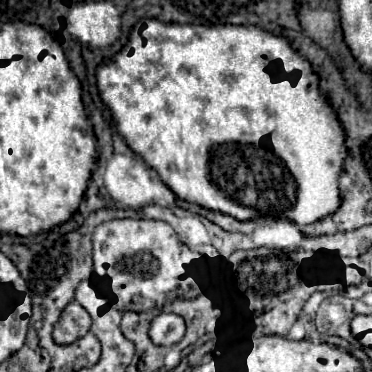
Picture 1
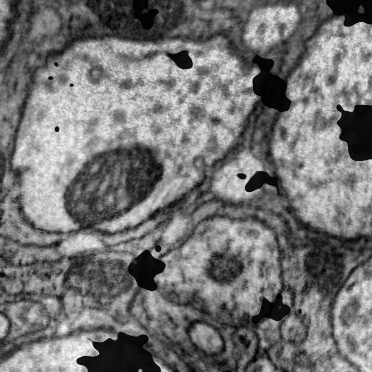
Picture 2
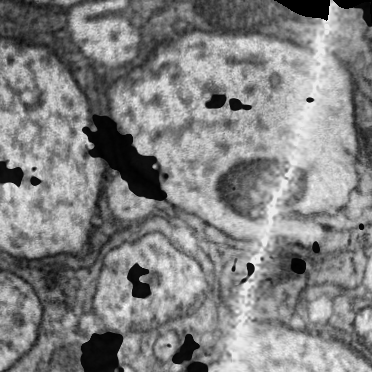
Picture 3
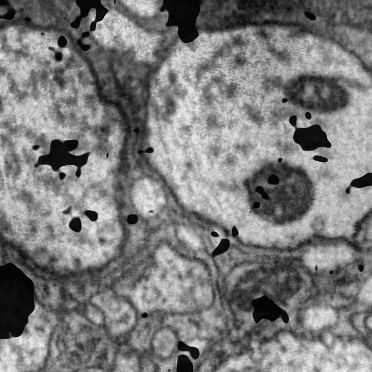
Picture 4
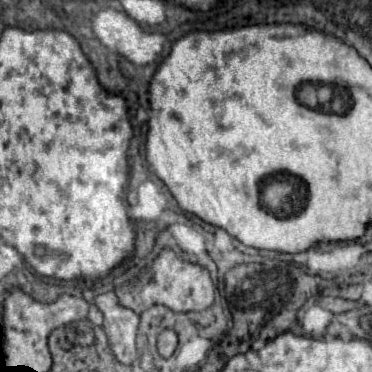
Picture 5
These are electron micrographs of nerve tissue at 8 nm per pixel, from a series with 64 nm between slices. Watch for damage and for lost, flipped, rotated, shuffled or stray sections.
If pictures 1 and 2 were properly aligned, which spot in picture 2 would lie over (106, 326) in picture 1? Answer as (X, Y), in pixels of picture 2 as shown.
(268, 337)

